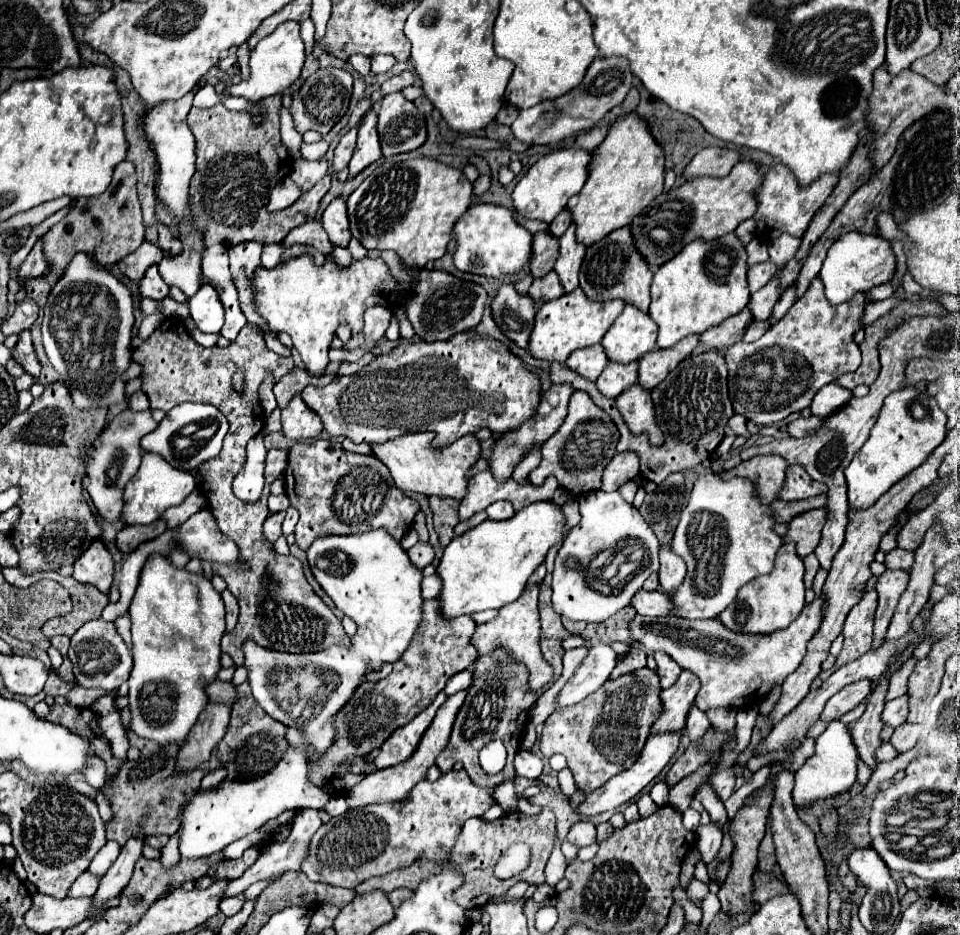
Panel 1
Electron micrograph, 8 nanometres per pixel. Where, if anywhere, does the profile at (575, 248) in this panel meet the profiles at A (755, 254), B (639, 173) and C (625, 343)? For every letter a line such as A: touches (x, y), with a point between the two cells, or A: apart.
A: apart
B: touches (575, 236)
C: apart

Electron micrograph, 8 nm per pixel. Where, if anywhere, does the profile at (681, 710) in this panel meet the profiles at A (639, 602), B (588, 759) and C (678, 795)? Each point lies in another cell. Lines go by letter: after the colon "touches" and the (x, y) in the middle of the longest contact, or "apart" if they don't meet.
A: apart
B: touches (657, 715)
C: apart

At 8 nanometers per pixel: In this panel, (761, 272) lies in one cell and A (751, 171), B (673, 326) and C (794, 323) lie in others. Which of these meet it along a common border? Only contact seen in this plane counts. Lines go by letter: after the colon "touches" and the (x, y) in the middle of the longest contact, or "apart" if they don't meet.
A: apart
B: touches (747, 280)
C: apart

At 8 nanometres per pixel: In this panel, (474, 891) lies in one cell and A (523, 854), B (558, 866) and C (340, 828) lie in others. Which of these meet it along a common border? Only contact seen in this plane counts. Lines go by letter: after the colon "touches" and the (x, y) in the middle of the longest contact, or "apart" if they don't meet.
A: touches (518, 874)
B: touches (547, 860)
C: touches (460, 832)

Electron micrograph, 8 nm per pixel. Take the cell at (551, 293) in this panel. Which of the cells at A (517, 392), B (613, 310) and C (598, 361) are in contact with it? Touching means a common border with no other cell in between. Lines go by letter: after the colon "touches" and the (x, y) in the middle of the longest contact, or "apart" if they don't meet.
A: apart
B: touches (552, 300)
C: apart

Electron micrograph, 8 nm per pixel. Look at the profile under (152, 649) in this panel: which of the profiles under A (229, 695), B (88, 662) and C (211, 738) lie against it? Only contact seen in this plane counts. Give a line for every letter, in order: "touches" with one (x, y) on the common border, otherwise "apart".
A: touches (204, 692)
B: touches (132, 665)
C: touches (195, 722)

